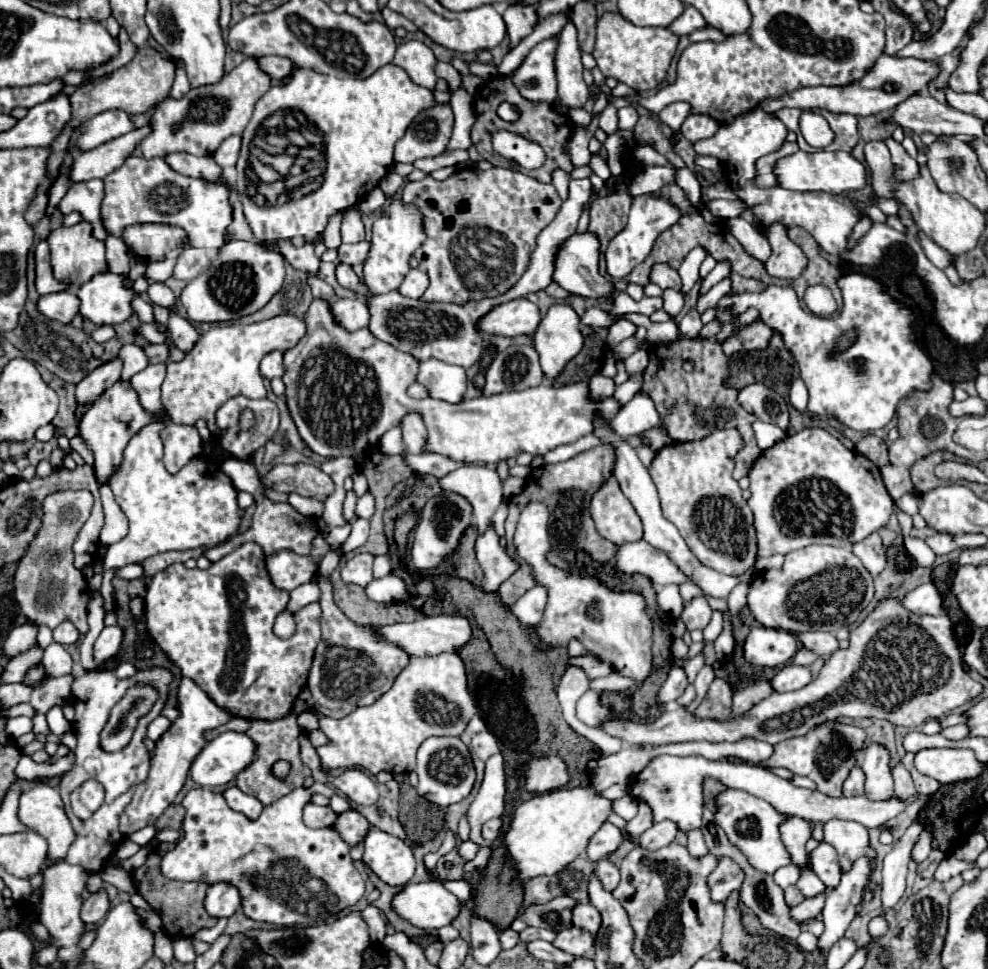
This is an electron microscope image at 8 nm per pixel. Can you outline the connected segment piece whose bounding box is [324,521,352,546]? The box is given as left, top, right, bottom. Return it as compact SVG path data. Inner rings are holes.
M348 522L346 526L340 526L340 528L328 528L326 532L324 532L324 536L326 536L326 542L330 544L330 546L336 546L336 544L342 544L348 536L350 536L352 528L352 522Z

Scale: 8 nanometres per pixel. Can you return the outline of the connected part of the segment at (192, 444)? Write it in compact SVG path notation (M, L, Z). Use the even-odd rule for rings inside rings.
M164 418L160 438L164 442L164 466L170 474L176 474L192 456L202 452L202 438L194 426L174 424L172 418Z

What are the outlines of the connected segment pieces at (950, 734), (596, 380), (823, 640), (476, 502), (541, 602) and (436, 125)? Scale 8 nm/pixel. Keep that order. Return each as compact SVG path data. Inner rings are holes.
M956 724L956 726L948 726L948 728L944 728L940 734L942 736L946 736L946 738L950 738L950 740L960 740L960 738L964 738L966 734L968 734L968 726L966 724Z
M596 374L590 378L590 394L594 394L594 398L598 398L598 394L614 394L614 380L602 374Z
M808 630L808 632L794 632L794 634L802 642L804 648L820 654L822 658L828 658L838 648L838 640L830 632L810 632Z
M474 464L464 466L440 480L440 486L448 492L464 496L474 510L474 524L478 530L486 528L496 508L502 504L502 478L488 466Z
M536 584L516 600L516 604L512 606L512 612L524 628L536 626L544 616L546 602L548 602L548 588L542 584Z
M436 104L436 110L428 110L418 116L406 130L406 136L396 144L394 162L414 162L418 158L438 156L446 150L452 134L454 116L450 106Z

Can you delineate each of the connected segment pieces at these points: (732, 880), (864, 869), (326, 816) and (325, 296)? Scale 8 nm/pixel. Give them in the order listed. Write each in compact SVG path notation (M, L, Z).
M722 858L718 868L708 878L708 886L712 890L714 900L726 900L732 890L738 890L742 886L742 882L744 882L744 872L730 858Z
M858 858L852 864L852 870L842 872L840 884L828 894L826 906L822 910L826 930L818 938L818 948L830 950L832 944L844 936L848 924L856 916L856 906L862 902L862 892L870 874L872 870L868 858Z
M312 802L304 808L304 824L310 828L330 828L338 820L338 814L330 806L316 806Z
M310 276L308 282L310 282L310 288L312 288L314 298L318 298L318 300L326 300L328 304L332 304L334 300L338 300L336 294L334 294L334 290L332 290L332 286L326 284L324 280L320 280L320 278L316 278L316 276Z

